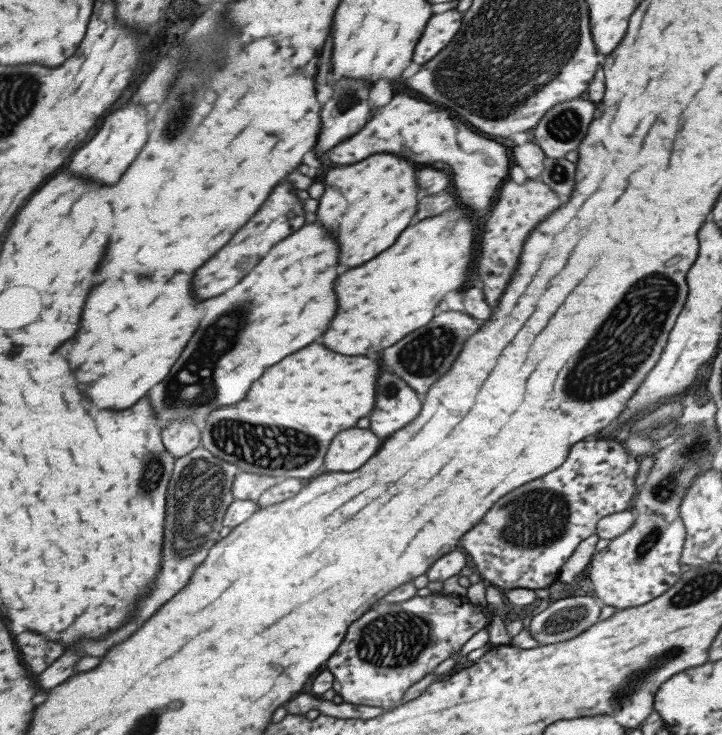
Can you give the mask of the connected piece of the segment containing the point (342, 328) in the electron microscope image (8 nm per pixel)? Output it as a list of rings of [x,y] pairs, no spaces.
[[[461,208],[407,226],[383,254],[343,272],[335,280],[337,312],[331,318],[331,326],[321,334],[321,344],[343,356],[363,356],[383,350],[407,332],[425,326],[441,296],[463,284],[471,250],[473,228]]]

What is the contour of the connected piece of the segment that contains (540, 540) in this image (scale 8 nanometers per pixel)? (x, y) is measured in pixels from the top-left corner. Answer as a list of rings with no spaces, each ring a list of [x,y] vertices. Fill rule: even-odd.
[[[592,437],[575,442],[561,466],[543,474],[536,481],[519,486],[515,490],[515,496],[505,494],[499,502],[495,502],[491,510],[487,510],[487,514],[467,534],[463,534],[463,538],[459,540],[461,548],[479,572],[480,580],[486,584],[505,590],[523,587],[527,590],[548,588],[557,581],[559,568],[577,544],[595,534],[596,522],[601,517],[630,508],[631,499],[637,493],[637,486],[634,485],[637,467],[638,459],[629,455],[623,449],[623,444],[614,439]]]

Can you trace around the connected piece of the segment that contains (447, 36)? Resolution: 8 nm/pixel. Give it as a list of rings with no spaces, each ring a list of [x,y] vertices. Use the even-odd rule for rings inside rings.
[[[451,8],[429,18],[425,30],[415,44],[415,64],[425,64],[427,60],[431,60],[455,36],[461,22],[461,14],[457,9]]]

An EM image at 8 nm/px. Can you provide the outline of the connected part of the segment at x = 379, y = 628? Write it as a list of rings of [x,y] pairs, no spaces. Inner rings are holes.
[[[431,593],[425,597],[415,595],[401,604],[375,604],[349,626],[341,646],[325,662],[325,668],[335,678],[333,690],[347,704],[389,708],[389,706],[397,704],[397,700],[403,696],[403,692],[411,684],[415,684],[425,674],[429,674],[439,662],[447,660],[451,652],[459,650],[479,630],[485,629],[491,617],[492,615],[487,611],[486,606],[471,604],[464,595],[449,597],[448,595]]]

